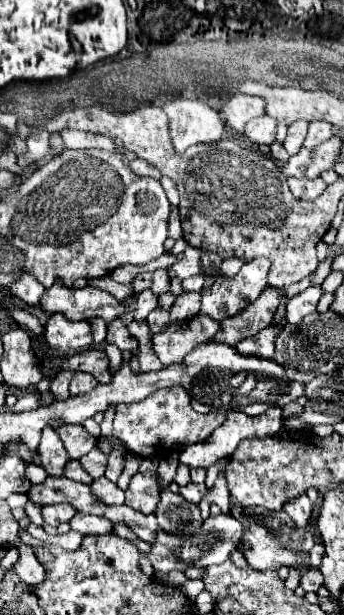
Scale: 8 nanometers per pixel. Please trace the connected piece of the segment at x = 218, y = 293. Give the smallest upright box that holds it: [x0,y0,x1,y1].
[198,251,270,321]

